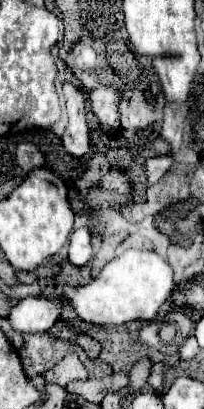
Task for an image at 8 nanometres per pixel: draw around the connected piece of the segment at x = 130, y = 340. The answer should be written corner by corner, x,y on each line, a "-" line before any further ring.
68,301
63,302
62,319
66,323
74,325
76,329
80,329
80,331
92,335
94,339
98,339
100,345
102,345
100,359
104,363
108,363
114,371
128,373
134,363
138,363
140,359
150,359
150,355
152,355
148,345
144,345
140,341
138,331
130,329
130,325
110,327
110,325
84,323
84,321
80,321
78,313
74,311

